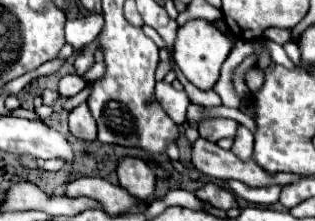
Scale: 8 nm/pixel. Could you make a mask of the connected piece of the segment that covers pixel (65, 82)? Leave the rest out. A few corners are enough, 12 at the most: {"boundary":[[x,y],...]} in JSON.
{"boundary":[[69,74],[59,80],[63,98],[79,94],[87,82]]}

